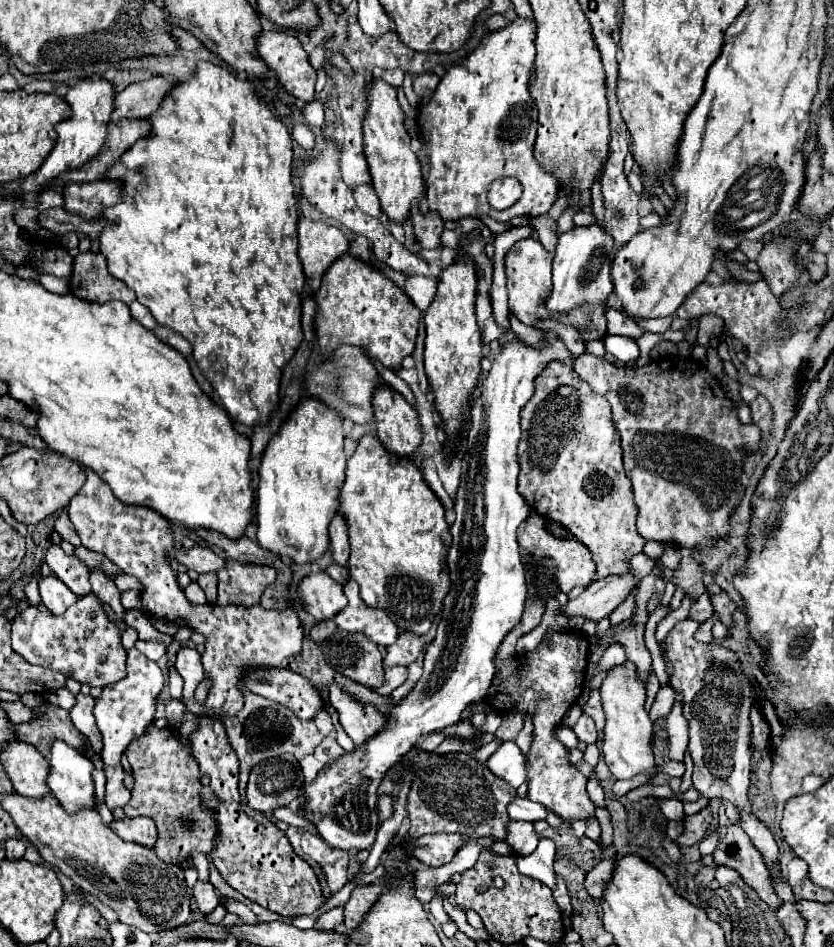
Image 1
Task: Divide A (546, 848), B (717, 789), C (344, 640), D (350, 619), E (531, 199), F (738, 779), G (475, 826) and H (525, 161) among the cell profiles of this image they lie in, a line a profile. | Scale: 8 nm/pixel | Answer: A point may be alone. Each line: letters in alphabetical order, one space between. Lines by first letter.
A
B F
C
D
E H
G

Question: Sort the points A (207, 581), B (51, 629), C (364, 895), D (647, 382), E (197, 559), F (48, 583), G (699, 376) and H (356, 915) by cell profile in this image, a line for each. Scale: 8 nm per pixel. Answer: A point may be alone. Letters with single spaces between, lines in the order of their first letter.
A
B
C H
D G
E
F

